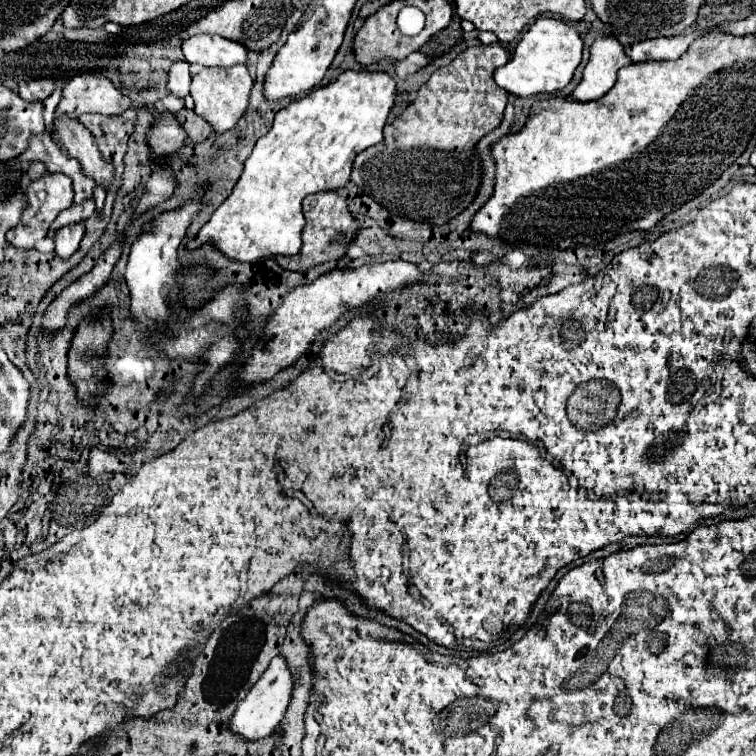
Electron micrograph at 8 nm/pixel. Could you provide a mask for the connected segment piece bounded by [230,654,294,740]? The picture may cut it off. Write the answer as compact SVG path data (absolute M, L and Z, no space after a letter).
M278 654L268 670L260 676L260 680L252 686L252 690L248 692L248 696L238 704L232 720L230 720L230 728L238 734L242 734L246 740L258 740L258 738L266 738L270 736L282 722L286 708L290 704L290 696L294 690L294 676L284 660L282 654Z

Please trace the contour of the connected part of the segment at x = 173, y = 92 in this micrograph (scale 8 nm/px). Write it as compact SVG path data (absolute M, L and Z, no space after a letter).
M176 60L168 72L168 84L166 84L166 90L170 96L176 96L176 98L184 98L188 96L188 90L190 90L190 80L192 80L192 74L190 74L190 62L186 60Z

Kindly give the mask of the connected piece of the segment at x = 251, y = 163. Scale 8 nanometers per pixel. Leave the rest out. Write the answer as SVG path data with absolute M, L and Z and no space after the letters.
M346 70L332 84L314 90L302 100L292 102L288 108L282 108L276 114L270 132L256 142L250 158L244 164L242 178L234 186L232 194L200 228L196 240L188 242L188 248L196 248L204 242L214 242L228 258L234 258L238 262L260 260L262 256L270 254L296 254L302 246L302 200L314 192L336 190L346 186L346 182L350 180L350 170L356 154L384 140L382 128L394 106L394 98L396 80L388 72Z

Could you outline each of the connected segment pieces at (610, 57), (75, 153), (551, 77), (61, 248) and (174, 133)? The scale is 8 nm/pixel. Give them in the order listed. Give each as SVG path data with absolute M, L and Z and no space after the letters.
M598 36L590 46L590 60L584 68L584 76L572 92L574 100L598 100L614 86L616 72L628 64L632 64L632 60L626 56L624 46L618 44L614 36Z
M56 116L52 122L52 138L62 144L72 158L80 160L86 176L108 188L114 168L100 158L94 138L78 120L70 120L70 116Z
M538 18L518 42L506 66L494 72L494 80L500 88L514 96L552 94L570 84L574 70L582 60L582 40L578 32L560 18Z
M70 224L70 226L54 232L56 254L60 258L70 258L78 250L82 236L84 236L84 224Z
M160 114L158 122L148 132L148 142L152 146L154 156L172 154L186 142L186 132L176 122L174 114Z

